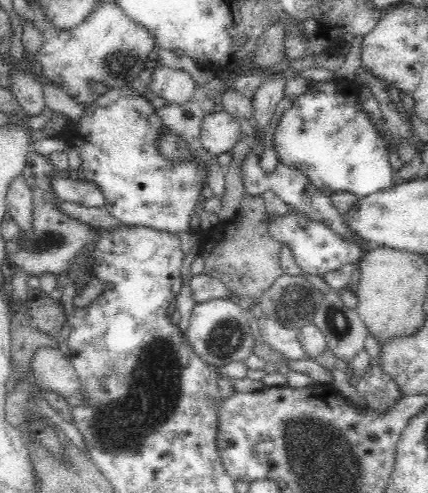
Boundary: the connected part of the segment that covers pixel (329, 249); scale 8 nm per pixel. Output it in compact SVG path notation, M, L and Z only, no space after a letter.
M295 210L283 215L268 224L270 235L288 246L294 256L295 263L304 274L324 278L324 275L339 270L347 264L358 264L364 250L361 243L345 238L332 231L325 223L309 219L307 215Z

